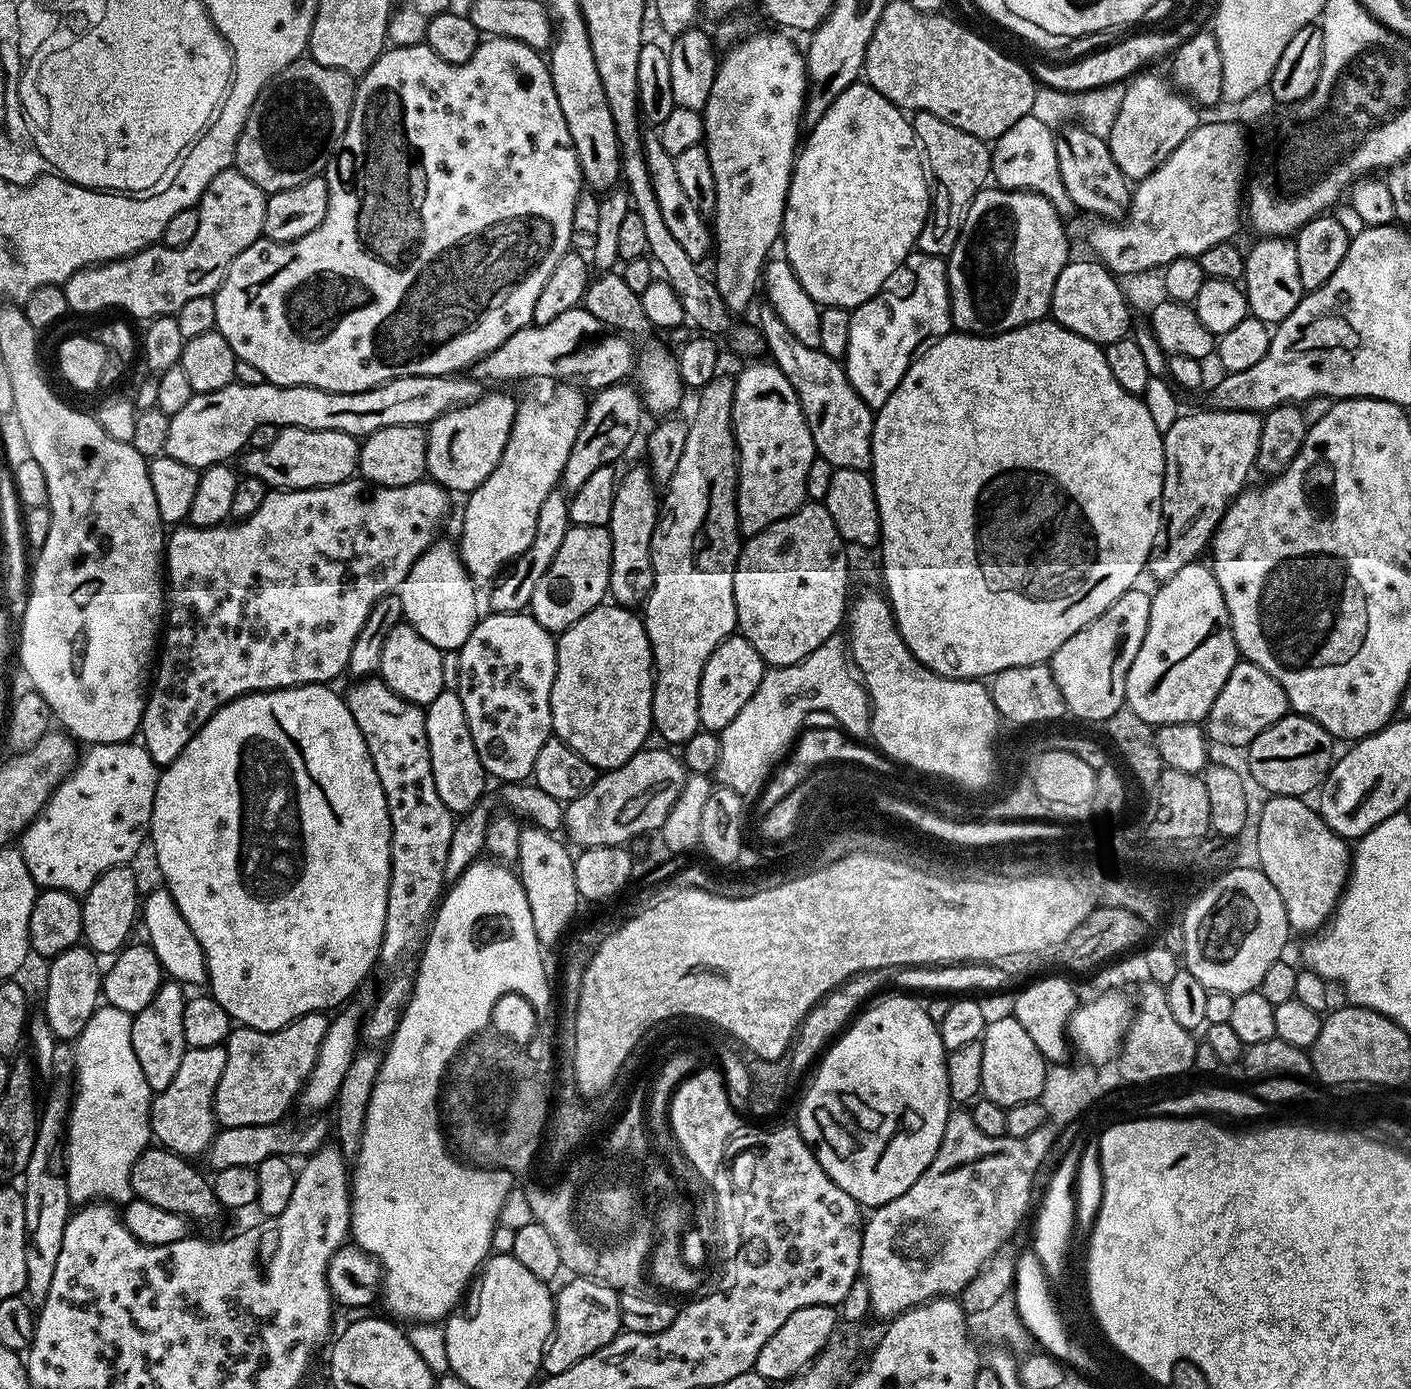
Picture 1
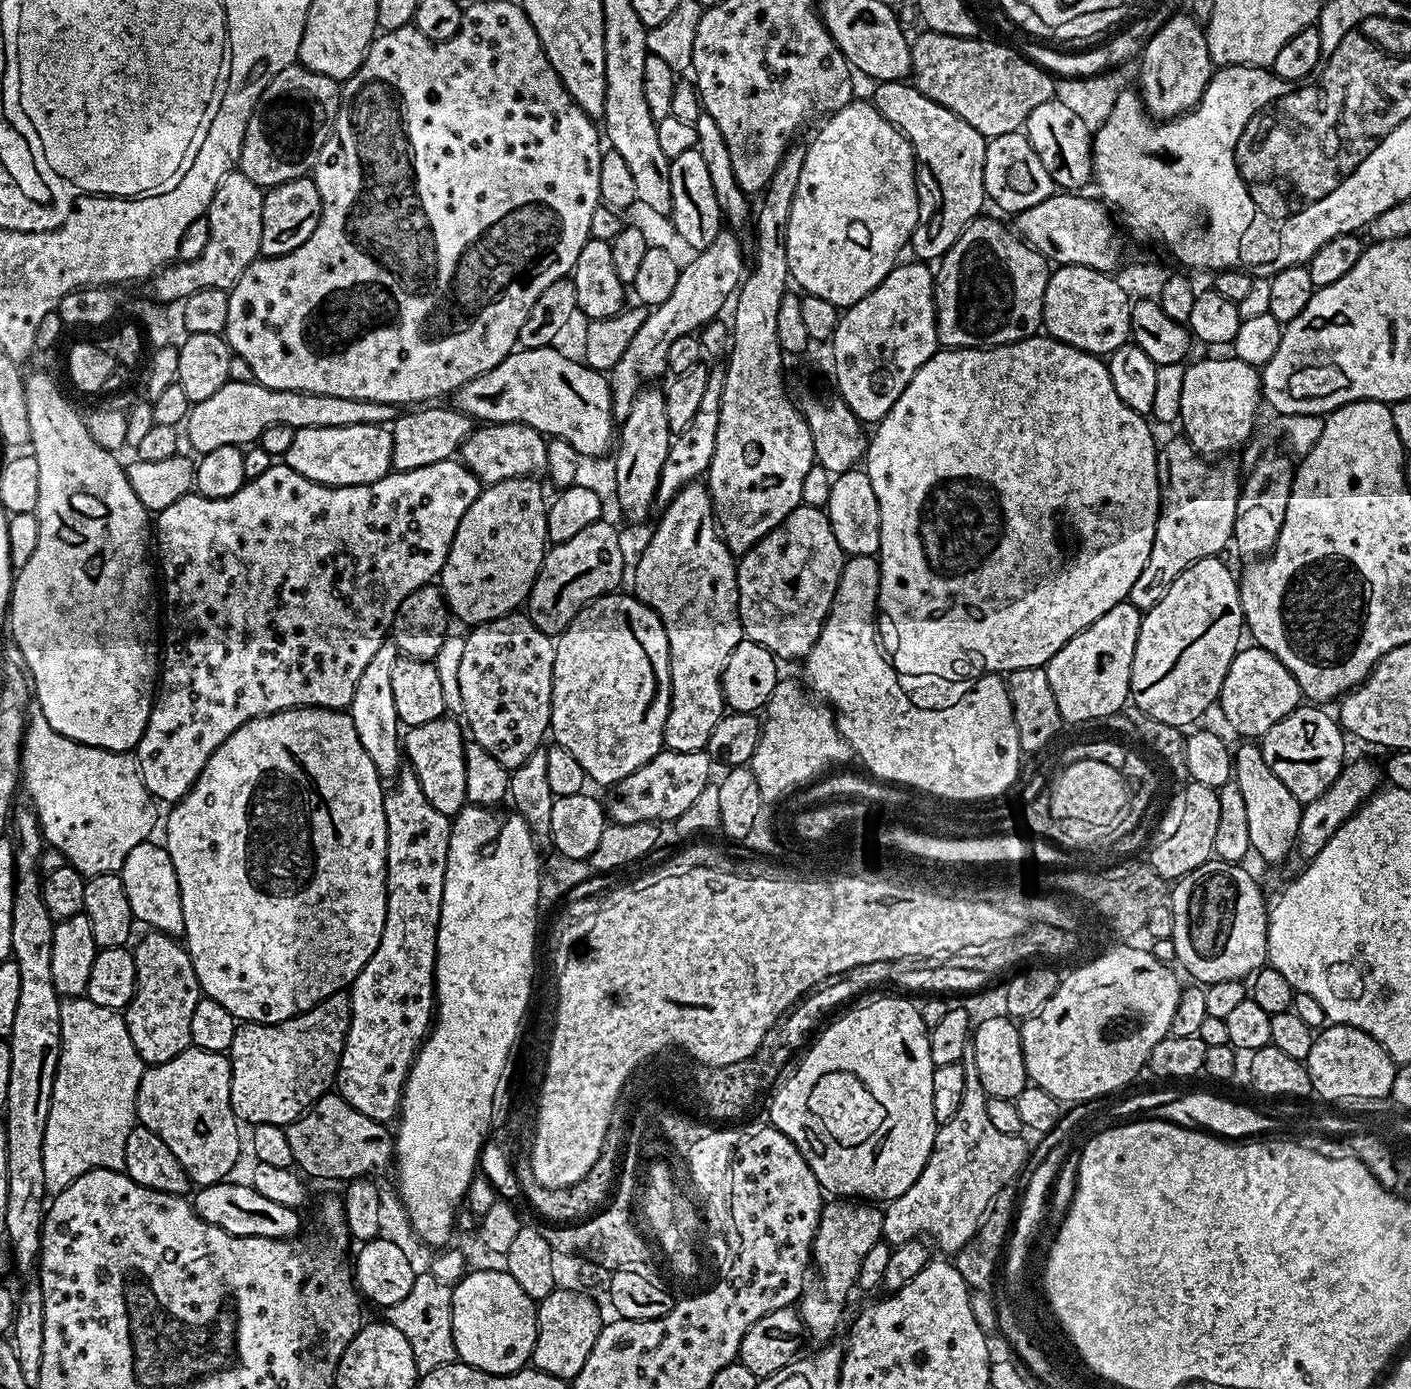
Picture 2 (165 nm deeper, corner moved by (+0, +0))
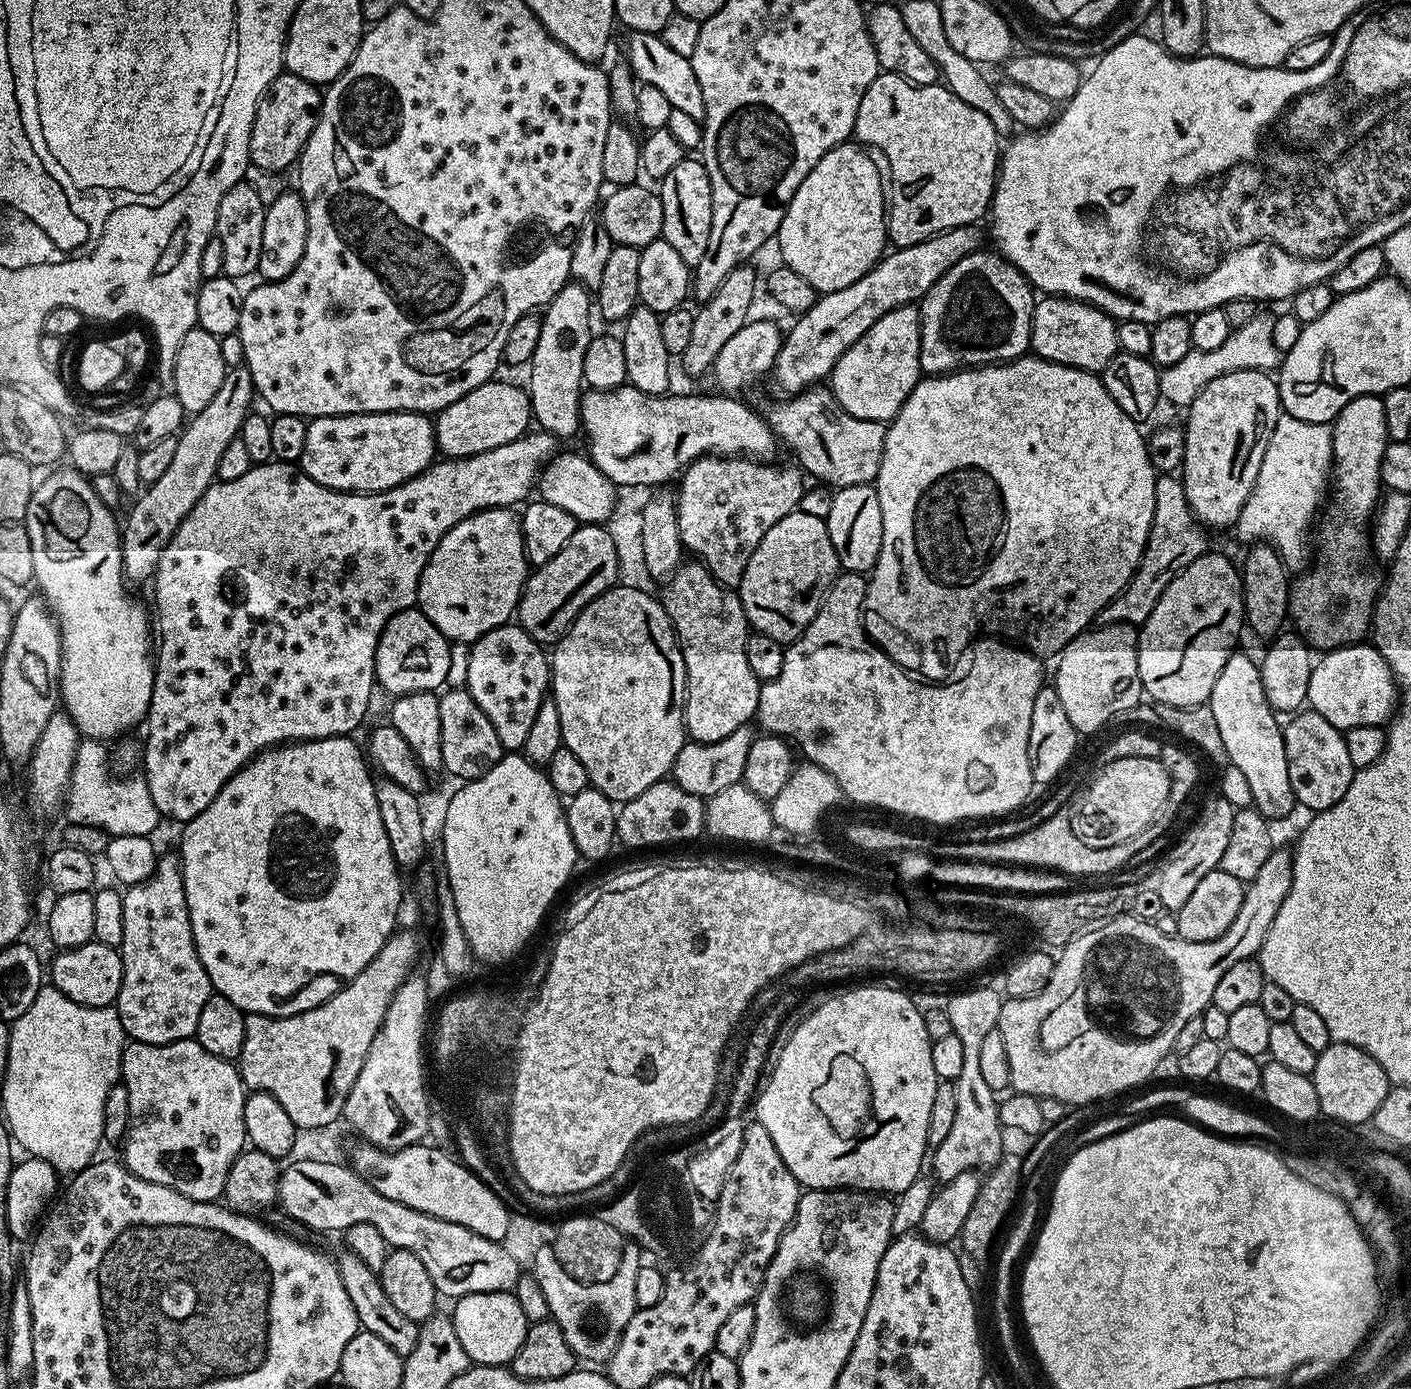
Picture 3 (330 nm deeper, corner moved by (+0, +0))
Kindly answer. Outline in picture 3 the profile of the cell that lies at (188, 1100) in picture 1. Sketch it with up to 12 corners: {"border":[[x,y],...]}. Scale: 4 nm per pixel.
{"border":[[129,1043],[124,1167],[219,1201],[246,1148],[239,1067]]}

